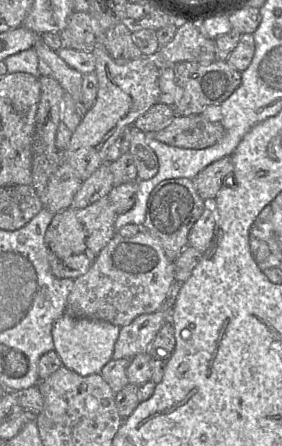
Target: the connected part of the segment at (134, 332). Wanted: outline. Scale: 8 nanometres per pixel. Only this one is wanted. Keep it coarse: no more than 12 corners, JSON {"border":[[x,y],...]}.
{"border":[[159,310],[121,327],[112,359],[148,352],[168,318]]}

